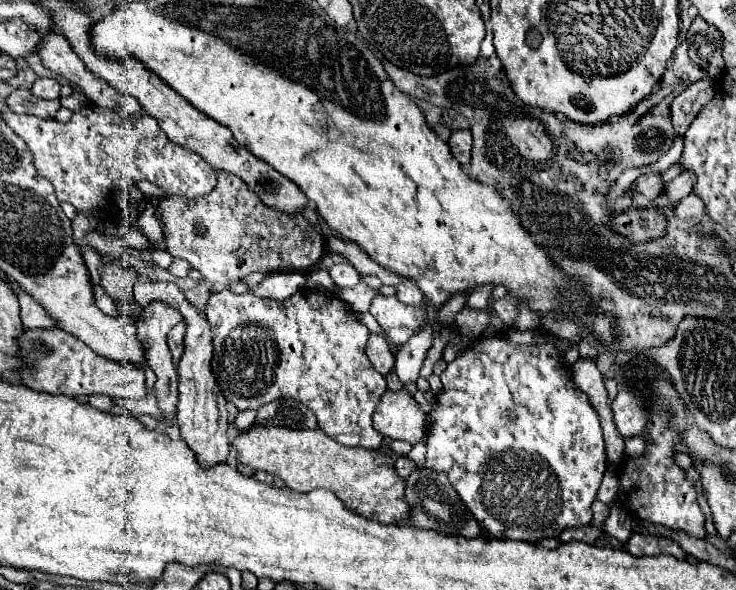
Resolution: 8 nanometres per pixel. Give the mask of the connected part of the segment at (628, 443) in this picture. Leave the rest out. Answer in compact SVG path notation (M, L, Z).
M643 436L624 440L624 453L630 457L639 457L643 453Z

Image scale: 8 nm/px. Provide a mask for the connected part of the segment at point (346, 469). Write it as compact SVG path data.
M252 427L234 439L238 461L270 471L284 479L286 487L308 493L316 487L332 489L350 509L384 523L410 521L410 505L404 495L404 479L394 471L390 453L366 447L344 447L330 439L322 429L286 429L286 427Z

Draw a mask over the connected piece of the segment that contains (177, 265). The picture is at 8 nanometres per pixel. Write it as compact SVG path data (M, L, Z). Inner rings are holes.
M174 258L174 261L168 268L168 271L174 276L184 278L188 276L191 269L192 267L190 267L190 264L186 260Z

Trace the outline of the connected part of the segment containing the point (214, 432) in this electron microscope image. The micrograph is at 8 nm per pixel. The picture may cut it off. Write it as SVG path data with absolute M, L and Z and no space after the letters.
M144 281L134 285L134 301L138 307L146 307L150 301L162 301L172 307L176 307L184 315L186 323L186 337L184 337L184 355L178 363L178 377L180 377L180 397L178 397L178 427L182 439L188 443L188 447L196 453L200 459L200 465L214 465L214 463L226 463L228 457L228 411L224 395L220 393L216 379L210 371L210 359L212 359L212 329L204 315L200 315L198 309L194 309L184 293L172 282Z

